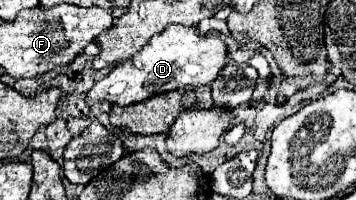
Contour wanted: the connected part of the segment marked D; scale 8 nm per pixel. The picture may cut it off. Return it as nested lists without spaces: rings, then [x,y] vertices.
[[[173,24],[165,28],[161,34],[153,36],[139,52],[135,52],[129,60],[117,64],[105,78],[95,82],[95,86],[87,94],[87,102],[103,102],[109,100],[119,106],[127,106],[133,102],[147,100],[153,94],[187,88],[187,86],[207,86],[219,74],[221,68],[229,62],[229,50],[223,42],[221,34],[199,34],[199,28],[185,28],[181,24]]]

